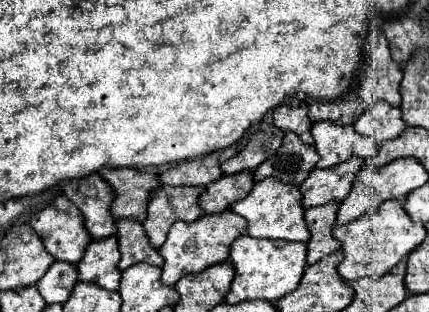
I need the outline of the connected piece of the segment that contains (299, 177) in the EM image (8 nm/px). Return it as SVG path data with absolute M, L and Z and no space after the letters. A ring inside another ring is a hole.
M287 131L277 153L257 167L255 181L275 177L281 183L301 185L305 177L315 169L317 161L319 155L315 153L315 147L305 145L293 131Z

